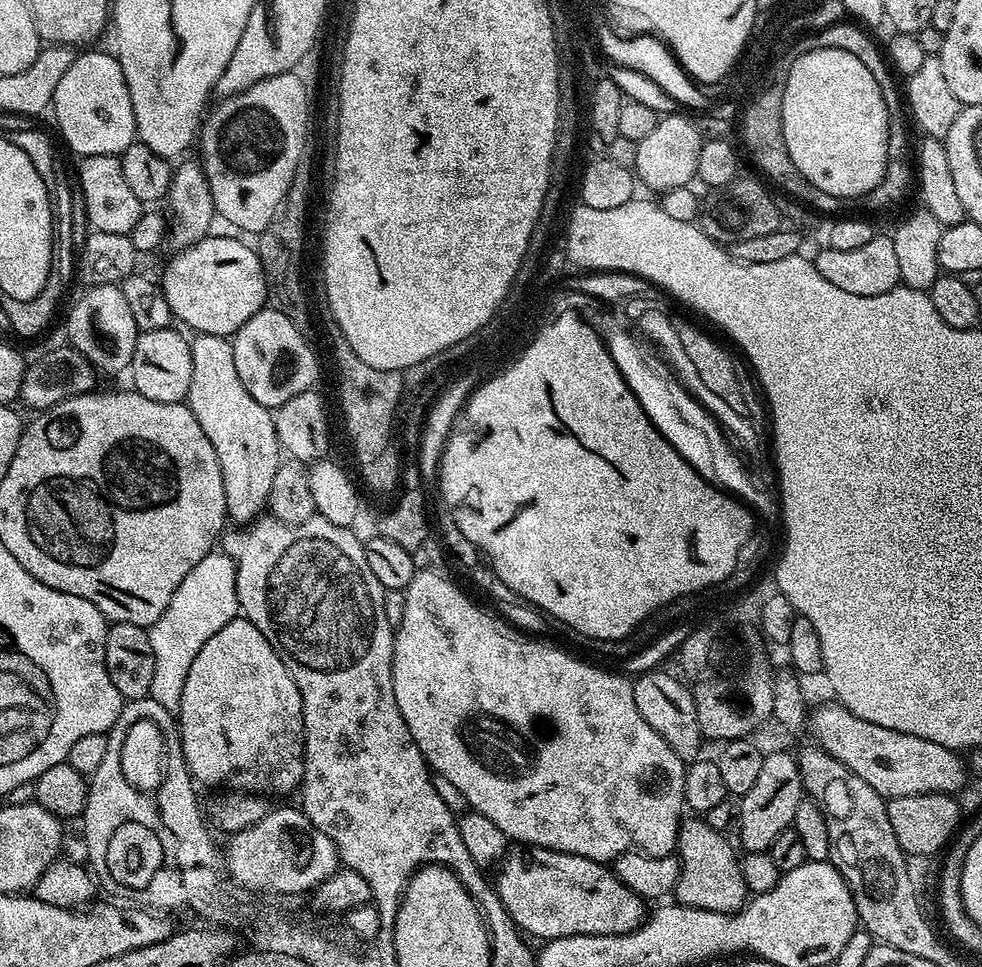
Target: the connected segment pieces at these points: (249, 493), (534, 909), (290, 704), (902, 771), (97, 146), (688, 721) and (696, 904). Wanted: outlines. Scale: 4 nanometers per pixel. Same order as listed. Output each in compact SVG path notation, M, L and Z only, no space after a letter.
M200 334L195 339L191 341L192 373L186 403L194 418L198 418L198 426L202 426L206 438L210 438L214 454L218 454L218 462L222 466L222 482L226 486L228 520L236 523L233 524L236 526L247 526L265 511L270 482L274 482L274 474L278 474L278 466L282 462L280 439L276 433L276 417L269 408L254 402L254 398L250 398L250 390L242 386L242 378L238 378L238 370L234 366L234 350L229 337Z
M516 846L505 855L499 868L500 873L494 879L496 896L513 924L529 937L541 936L541 941L547 942L563 936L617 936L634 931L646 919L645 901L631 892L611 867L601 861L549 848Z
M243 618L232 620L226 626L222 626L222 630L218 630L218 634L214 634L214 638L210 638L210 642L206 642L206 646L202 646L202 650L198 650L198 658L194 658L194 662L190 666L190 674L186 674L186 682L182 686L182 702L178 713L178 732L179 728L180 741L178 741L178 747L180 753L184 755L184 765L188 767L188 773L192 775L192 779L197 785L224 784L220 786L227 786L234 792L259 794L265 798L284 796L287 792L292 791L293 793L296 789L299 789L300 779L304 776L302 694L298 690L290 670L286 670L282 658L278 658L274 646L270 646L270 642L266 642L262 630L258 630L258 626L254 626L249 620Z
M839 702L831 703L820 704L813 712L811 709L811 739L838 758L842 766L858 774L862 782L874 786L877 794L893 800L906 794L959 793L959 788L964 784L964 772L966 776L966 764L959 751L938 746L938 742L930 742L914 734L902 734L898 730L886 730L886 726L874 726L874 722L866 722L850 714L850 710L843 708Z
M92 50L81 51L70 70L62 74L62 82L58 82L58 90L54 90L50 108L53 113L56 111L61 138L68 143L70 151L77 152L77 157L119 156L137 139L130 90L122 66L111 51L88 51Z
M662 671L641 672L632 680L634 706L638 706L638 714L646 718L650 730L654 730L654 734L658 734L658 738L662 738L662 742L666 742L666 746L670 746L670 750L674 750L680 760L699 760L702 756L702 735L698 726L693 689L688 684L684 685L678 677Z
M692 818L692 819L696 820L685 819L683 823L681 823L680 833L678 834L678 838L676 839L675 855L679 856L680 858L680 873L678 874L678 882L676 883L676 891L674 893L675 903L684 904L687 908L701 908L702 910L706 910L707 912L726 912L729 914L735 914L739 912L741 908L744 907L746 901L749 899L750 896L748 887L746 886L746 882L742 878L742 870L740 869L740 856L738 855L737 849L734 847L734 844L733 844L734 849L732 849L732 844L730 841L727 840L726 838L727 835L725 835L724 832L714 830L702 818Z

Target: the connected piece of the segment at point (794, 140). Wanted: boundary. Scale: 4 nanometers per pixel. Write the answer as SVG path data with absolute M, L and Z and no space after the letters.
M811 48L809 52L800 52L795 57L790 70L783 77L782 87L782 114L780 121L782 122L782 134L786 142L786 150L790 150L790 158L794 158L794 166L798 166L798 170L806 179L814 186L818 186L818 190L822 190L826 194L837 198L845 198L844 196L860 196L867 197L869 192L873 192L880 180L884 176L884 171L888 165L888 111L886 110L886 102L882 98L882 90L878 86L878 82L874 78L874 74L870 74L870 70L866 70L866 66L862 66L862 62L854 54L850 54L845 48Z

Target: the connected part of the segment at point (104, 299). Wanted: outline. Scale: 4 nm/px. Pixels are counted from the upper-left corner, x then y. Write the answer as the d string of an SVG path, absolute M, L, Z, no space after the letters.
M93 284L72 304L64 328L68 331L67 343L77 348L97 373L120 372L129 367L134 358L138 329L126 297L119 284Z

